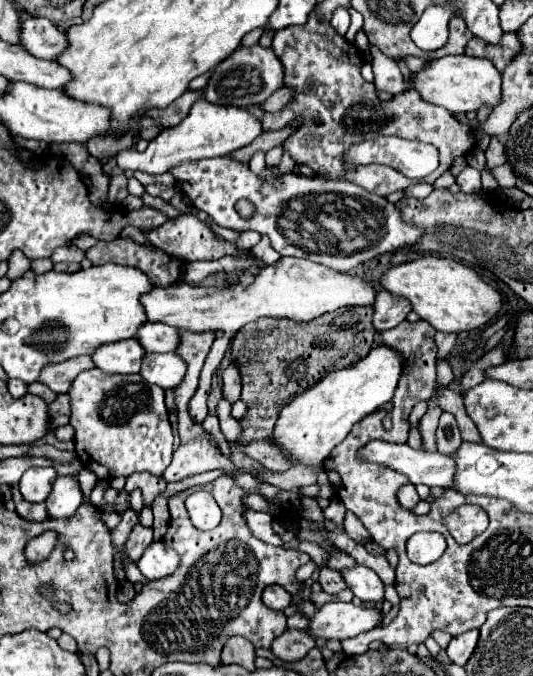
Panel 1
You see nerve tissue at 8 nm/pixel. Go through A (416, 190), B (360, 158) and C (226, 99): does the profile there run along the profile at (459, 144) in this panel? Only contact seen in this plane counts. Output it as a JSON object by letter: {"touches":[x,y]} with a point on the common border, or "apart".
{"A":{"touches":[411,185]},"B":{"touches":[390,166]},"C":{"touches":[280,63]}}

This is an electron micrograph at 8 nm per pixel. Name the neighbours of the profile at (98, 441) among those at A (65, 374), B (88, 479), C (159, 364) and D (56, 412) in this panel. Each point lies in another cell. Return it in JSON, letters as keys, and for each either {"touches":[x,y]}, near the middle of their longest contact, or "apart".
{"A":{"touches":[78,375]},"B":{"touches":[91,471]},"C":{"touches":[150,382]},"D":{"touches":[70,407]}}

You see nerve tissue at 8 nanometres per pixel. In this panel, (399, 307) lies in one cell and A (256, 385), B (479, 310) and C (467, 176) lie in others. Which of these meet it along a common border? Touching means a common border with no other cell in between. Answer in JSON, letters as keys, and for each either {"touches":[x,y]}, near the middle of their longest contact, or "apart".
{"A":{"touches":[372,321]},"B":{"touches":[401,296]},"C":"apart"}

